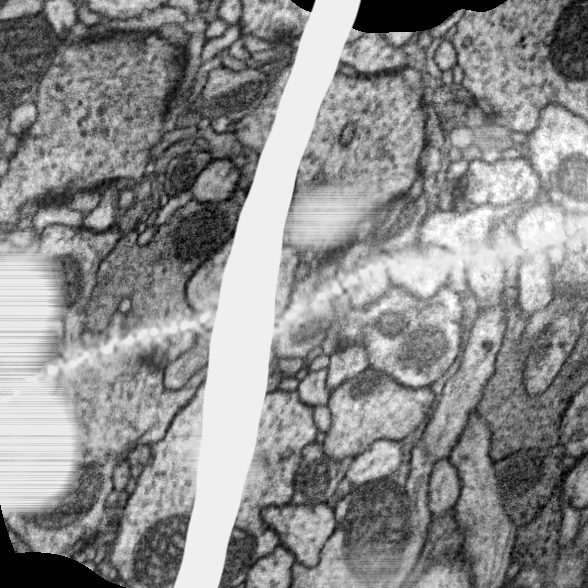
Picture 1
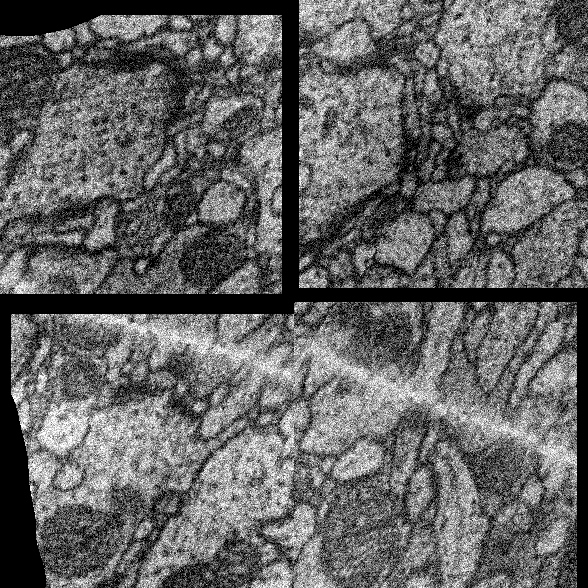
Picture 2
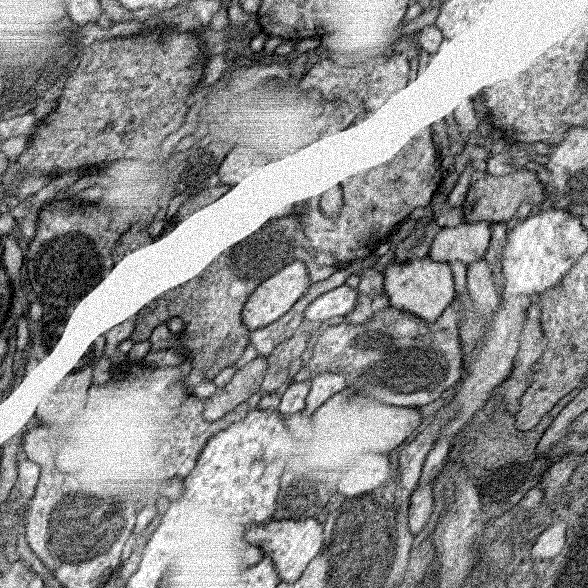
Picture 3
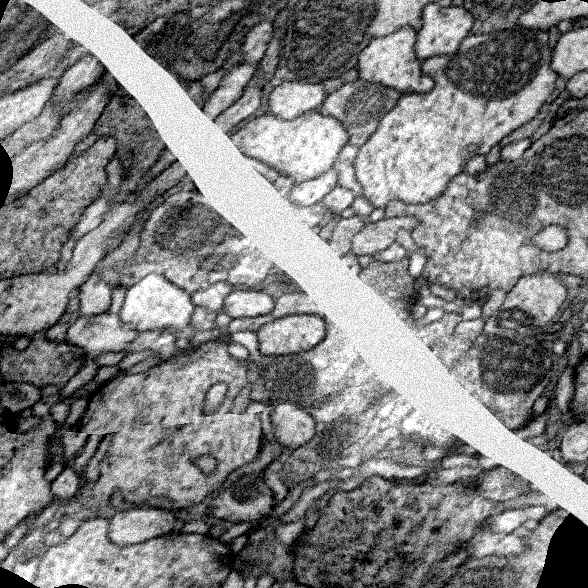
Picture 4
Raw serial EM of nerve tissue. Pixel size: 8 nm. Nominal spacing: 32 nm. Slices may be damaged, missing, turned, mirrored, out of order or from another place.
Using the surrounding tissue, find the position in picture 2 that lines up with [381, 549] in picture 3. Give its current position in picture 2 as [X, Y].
[378, 536]

